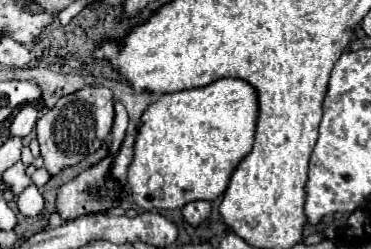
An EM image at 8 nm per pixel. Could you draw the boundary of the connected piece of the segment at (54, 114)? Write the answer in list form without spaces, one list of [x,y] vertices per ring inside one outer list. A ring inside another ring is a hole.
[[[85,85],[83,89],[65,95],[57,101],[53,109],[49,109],[35,127],[37,141],[41,147],[41,157],[45,159],[45,169],[55,175],[65,167],[77,165],[87,155],[95,153],[113,125],[113,93],[101,85]]]

